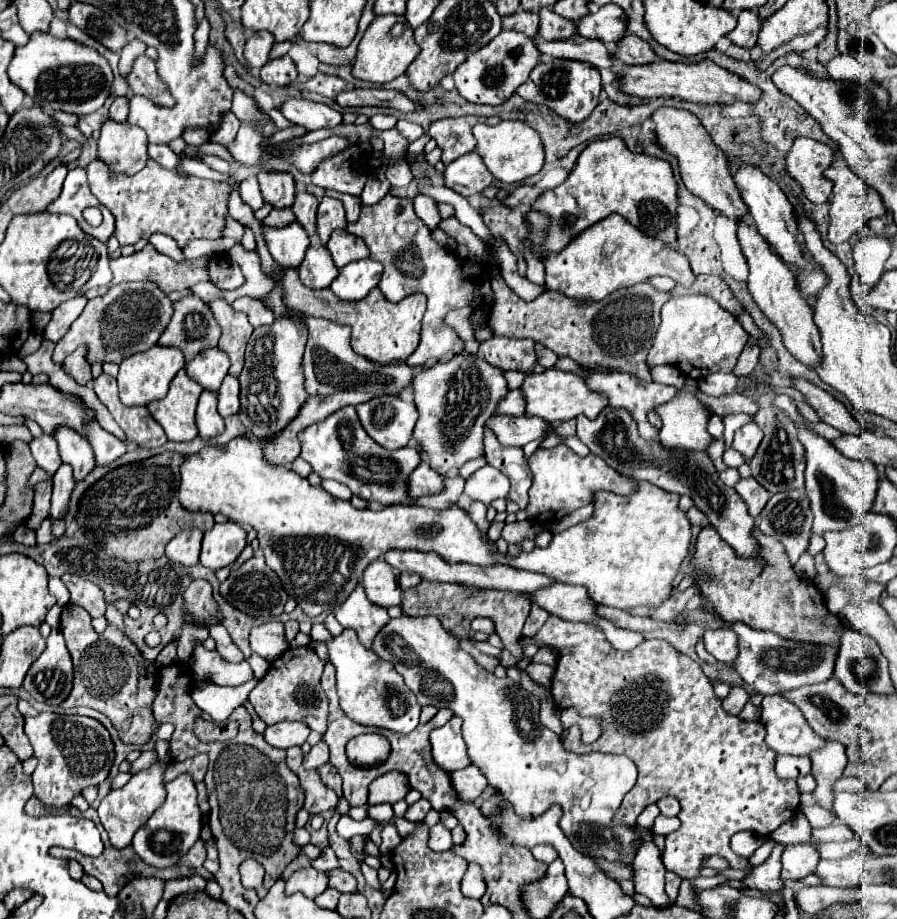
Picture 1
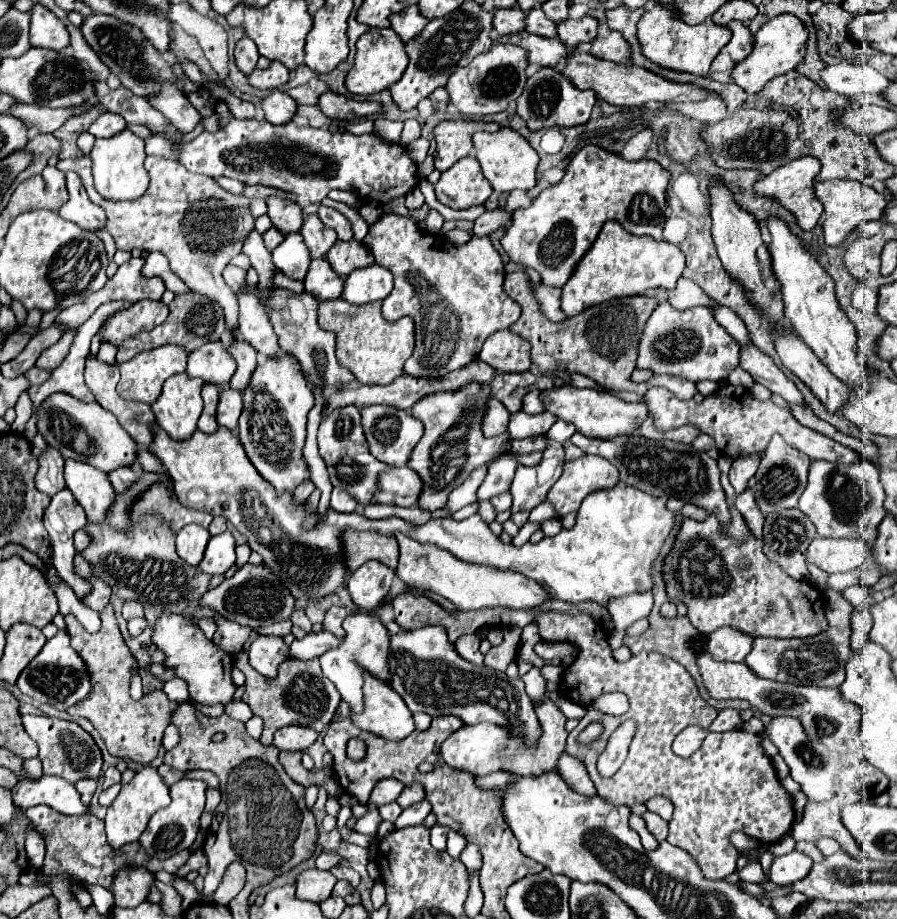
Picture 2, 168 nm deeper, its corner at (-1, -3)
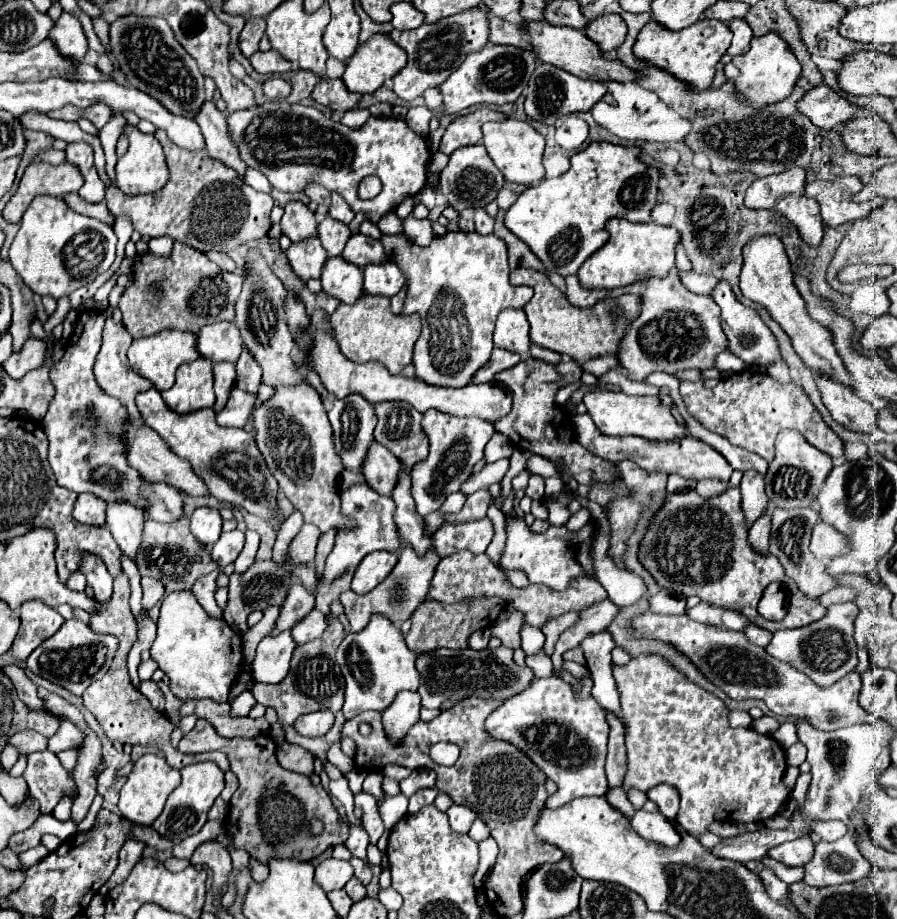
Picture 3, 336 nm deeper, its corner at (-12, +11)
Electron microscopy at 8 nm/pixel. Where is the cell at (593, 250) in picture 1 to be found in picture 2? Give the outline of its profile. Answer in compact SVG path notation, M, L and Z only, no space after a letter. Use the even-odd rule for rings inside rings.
M605 222L591 250L581 258L573 276L563 286L561 308L571 318L585 308L607 302L611 298L641 296L651 288L673 290L685 268L683 252L669 242L657 242L649 236L633 236L619 226L619 222Z

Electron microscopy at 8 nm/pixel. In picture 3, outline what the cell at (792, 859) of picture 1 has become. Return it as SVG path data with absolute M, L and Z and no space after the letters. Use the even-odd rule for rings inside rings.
M800 836L796 840L790 840L790 842L784 842L776 848L772 848L772 852L768 852L768 856L786 866L804 866L814 856L814 844L812 844L810 836Z

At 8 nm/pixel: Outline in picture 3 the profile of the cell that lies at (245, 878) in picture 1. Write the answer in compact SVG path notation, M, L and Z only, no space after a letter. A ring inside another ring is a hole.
M250 858L250 871L252 874L252 878L258 882L261 883L265 881L269 875L269 868L267 865L260 864L257 860L254 860L254 858Z

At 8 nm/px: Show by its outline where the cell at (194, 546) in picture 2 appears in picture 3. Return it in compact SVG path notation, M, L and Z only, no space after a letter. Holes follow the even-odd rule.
M196 508L190 524L192 536L204 546L212 546L222 532L222 518L216 508Z

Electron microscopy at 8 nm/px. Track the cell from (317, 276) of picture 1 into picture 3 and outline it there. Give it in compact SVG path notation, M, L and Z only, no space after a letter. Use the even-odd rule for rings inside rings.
M342 256L328 258L322 268L322 290L340 302L352 304L352 300L360 298L362 292L362 270L352 266Z

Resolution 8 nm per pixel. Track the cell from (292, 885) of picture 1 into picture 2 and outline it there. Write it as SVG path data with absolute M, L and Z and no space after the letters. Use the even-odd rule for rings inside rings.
M305 870L297 876L297 898L309 902L323 902L331 896L337 878L331 872L323 870Z

